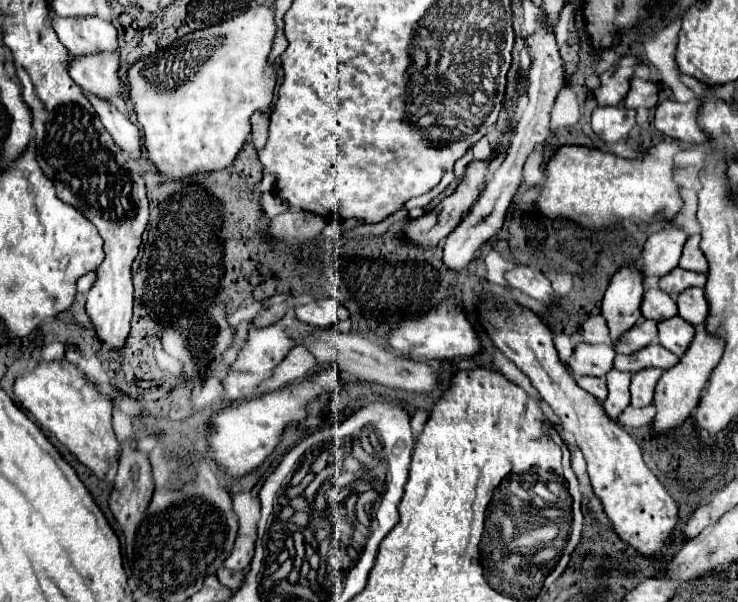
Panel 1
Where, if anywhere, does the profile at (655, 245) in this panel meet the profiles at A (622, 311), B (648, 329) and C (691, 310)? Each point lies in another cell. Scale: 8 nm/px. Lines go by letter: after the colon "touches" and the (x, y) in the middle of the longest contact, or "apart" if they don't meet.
A: touches (640, 273)
B: apart
C: apart

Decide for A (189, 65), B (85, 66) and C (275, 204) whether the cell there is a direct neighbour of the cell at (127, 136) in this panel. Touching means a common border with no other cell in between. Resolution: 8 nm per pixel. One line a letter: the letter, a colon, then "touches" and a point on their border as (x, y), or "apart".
A: touches (140, 138)
B: touches (95, 95)
C: apart

